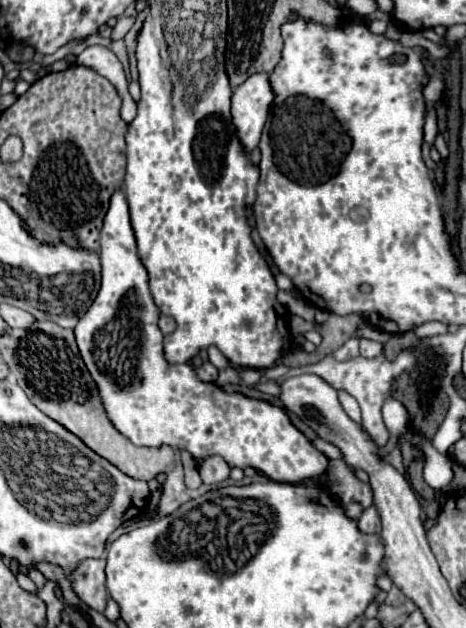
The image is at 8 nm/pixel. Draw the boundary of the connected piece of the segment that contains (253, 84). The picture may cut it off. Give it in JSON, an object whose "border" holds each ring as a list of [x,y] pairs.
{"border":[[[266,73],[250,75],[250,79],[234,89],[230,113],[236,127],[236,137],[246,153],[252,153],[252,149],[258,145],[272,99],[274,93],[270,91]]]}

